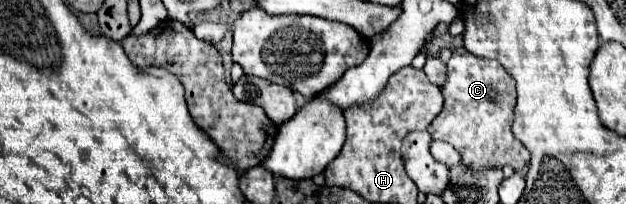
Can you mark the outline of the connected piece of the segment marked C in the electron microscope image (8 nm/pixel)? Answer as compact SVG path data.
M464 46L454 50L446 66L448 78L440 88L444 96L444 108L434 118L430 128L426 128L430 136L452 144L460 152L462 164L470 170L482 172L490 168L502 168L506 164L514 170L524 170L530 162L530 152L520 140L514 138L510 130L516 106L514 78L496 60L478 58Z

